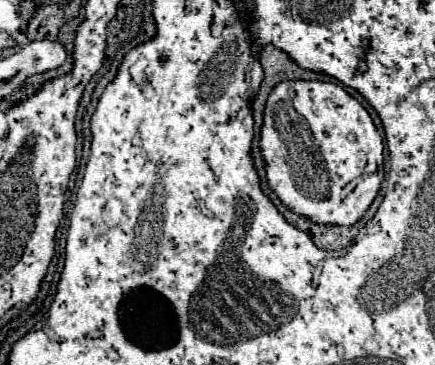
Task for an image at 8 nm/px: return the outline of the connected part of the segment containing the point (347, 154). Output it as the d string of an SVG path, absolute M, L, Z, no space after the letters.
M279 82L265 102L259 150L265 160L267 184L281 204L319 226L359 222L385 176L379 130L361 102L335 82Z

